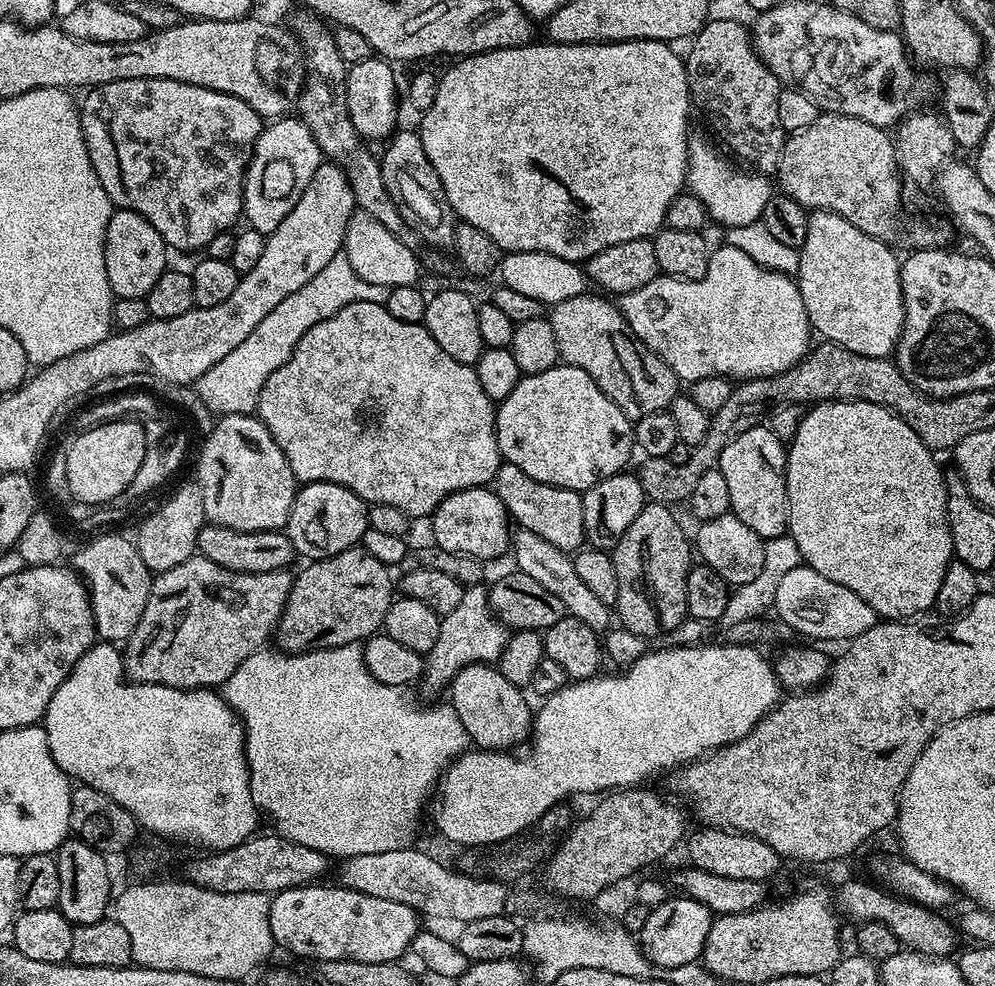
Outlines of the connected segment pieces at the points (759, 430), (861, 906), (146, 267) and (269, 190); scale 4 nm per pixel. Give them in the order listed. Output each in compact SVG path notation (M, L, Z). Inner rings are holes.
M757 426L738 434L726 450L718 465L726 477L726 487L730 490L731 513L763 541L785 535L788 530L788 495L786 494L786 474L784 467L788 461L785 441L772 433L767 426Z
M848 880L840 889L835 889L834 904L841 917L849 916L850 919L856 920L857 925L862 925L868 920L882 922L890 926L890 930L894 930L894 934L900 939L905 949L921 952L924 956L948 958L957 951L957 929L953 925L952 929L943 920L945 918L943 915L930 911L922 904L913 903L905 898L897 898L881 887L870 884L864 880Z
M125 208L113 211L110 222L106 226L106 238L104 239L106 278L110 278L113 297L147 297L148 292L154 290L154 282L158 282L158 278L162 278L162 274L169 267L168 255L170 255L170 249L165 244L162 234L158 234L158 230L154 230L154 226L150 226L150 222L146 222L146 218L142 218L142 214Z
M280 118L261 131L252 148L252 161L248 164L248 173L244 175L244 210L243 219L254 230L262 233L273 232L290 214L298 202L302 191L302 179L311 178L314 170L322 163L318 142L310 130L298 118Z

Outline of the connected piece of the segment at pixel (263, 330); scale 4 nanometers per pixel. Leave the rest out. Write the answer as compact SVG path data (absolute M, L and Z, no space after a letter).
M344 255L330 258L326 270L314 274L302 290L290 294L254 326L253 332L244 339L235 350L230 350L222 362L214 362L202 378L195 382L196 393L206 402L206 406L217 417L229 416L230 414L252 414L256 412L256 403L262 394L262 386L266 386L266 378L278 370L294 354L294 346L318 322L338 314L342 306L350 306L350 302L374 302L384 304L388 298L388 288L378 286L374 282L366 282L354 272L354 266Z

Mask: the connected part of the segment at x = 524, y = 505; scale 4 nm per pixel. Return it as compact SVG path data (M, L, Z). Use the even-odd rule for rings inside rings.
M507 462L501 463L490 487L502 502L502 506L506 506L509 517L519 527L538 534L538 538L546 538L550 546L558 546L558 550L569 554L585 547L584 523L582 522L584 498L581 493L569 488L555 488L538 482L530 478L530 474L525 474L520 467Z

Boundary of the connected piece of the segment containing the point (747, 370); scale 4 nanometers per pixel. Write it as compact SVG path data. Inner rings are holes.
M728 243L722 248L711 249L708 269L700 280L676 280L661 274L646 282L642 290L623 293L618 307L630 330L634 330L636 337L643 340L651 352L658 354L670 370L674 370L680 382L711 376L726 376L733 382L743 382L785 372L806 355L810 350L808 339L814 336L795 279L784 272L756 264L748 254Z

